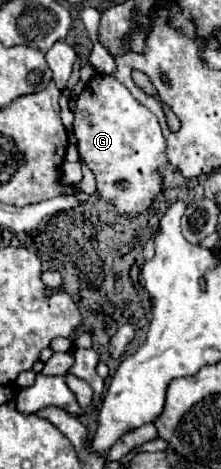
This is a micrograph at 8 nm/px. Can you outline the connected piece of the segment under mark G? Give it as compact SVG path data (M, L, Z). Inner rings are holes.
M97 73L87 83L85 91L77 99L77 107L75 107L75 129L73 129L73 133L77 137L79 159L95 175L99 199L103 203L115 207L115 211L121 217L137 217L137 215L145 213L151 207L151 203L155 201L155 197L163 189L161 171L169 163L167 161L167 141L165 141L165 137L161 133L161 127L157 123L157 117L147 107L139 105L139 101L135 101L135 97L131 95L131 91L123 83L119 83L115 77Z

